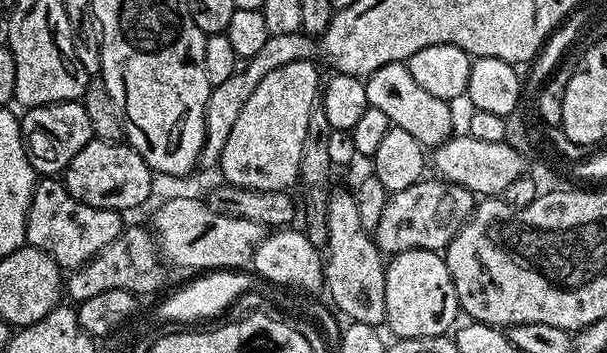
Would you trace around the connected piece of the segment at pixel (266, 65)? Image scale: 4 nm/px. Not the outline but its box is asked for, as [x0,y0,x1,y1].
[201,33,315,168]

